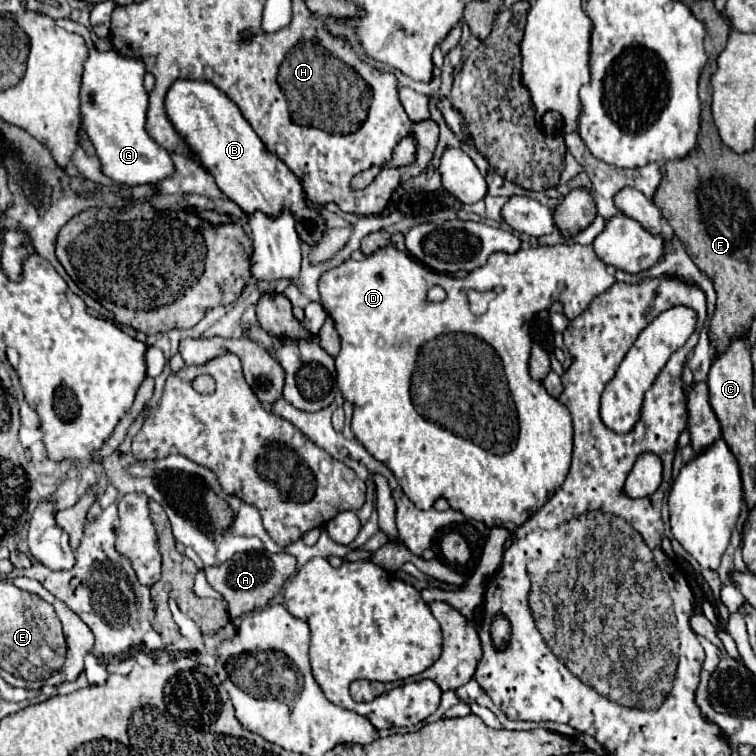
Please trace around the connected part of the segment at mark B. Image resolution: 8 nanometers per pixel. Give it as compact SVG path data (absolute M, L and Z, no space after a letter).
M179 79L167 93L165 109L179 135L215 177L217 187L245 213L253 215L255 211L261 211L267 217L277 219L287 209L295 217L295 231L303 243L315 247L323 239L325 219L317 209L307 205L309 199L301 179L261 143L257 133L243 119L239 107L225 93L211 83Z

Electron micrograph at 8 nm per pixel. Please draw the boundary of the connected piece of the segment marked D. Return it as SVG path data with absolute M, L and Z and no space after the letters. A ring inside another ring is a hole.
M561 243L561 245L553 245L553 247L531 247L527 251L517 251L511 255L497 253L497 255L491 255L491 259L483 267L471 271L467 277L461 277L461 279L425 269L423 263L419 263L417 259L413 259L407 253L397 251L391 245L379 249L375 255L369 255L363 261L349 259L343 265L327 271L319 281L319 293L321 293L321 305L335 321L335 327L341 337L341 351L335 359L337 385L339 385L343 399L353 403L355 411L353 411L353 419L351 419L351 431L353 431L355 439L377 461L381 461L383 465L387 465L393 471L403 493L419 509L431 509L439 497L445 497L453 509L461 511L469 519L483 521L487 527L497 525L497 527L505 527L511 531L511 529L523 525L535 511L539 511L547 503L549 495L561 487L563 479L567 477L567 467L571 465L571 447L573 447L573 427L571 427L571 415L569 415L567 407L561 405L555 397L551 397L545 391L545 387L539 381L533 381L529 375L531 343L529 343L529 331L527 331L527 315L535 315L543 309L549 309L553 305L553 301L557 299L565 305L565 315L569 319L575 319L589 307L589 303L597 295L607 291L613 283L615 283L615 277L611 275L607 265L595 255L593 247L591 245L585 247L579 243ZM433 285L441 285L447 291L445 301L427 303L427 291ZM469 291L477 291L479 297L487 299L487 305L483 307L481 315L475 315L477 311L473 311Z

